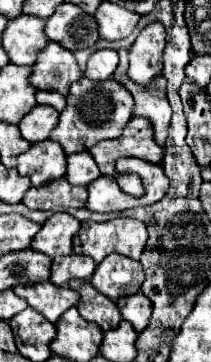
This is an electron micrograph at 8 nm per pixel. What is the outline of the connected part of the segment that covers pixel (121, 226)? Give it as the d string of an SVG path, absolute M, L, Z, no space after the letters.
M117 217L105 223L85 221L73 239L73 253L89 255L95 263L101 263L111 253L137 261L145 251L145 241L147 227L139 219Z

